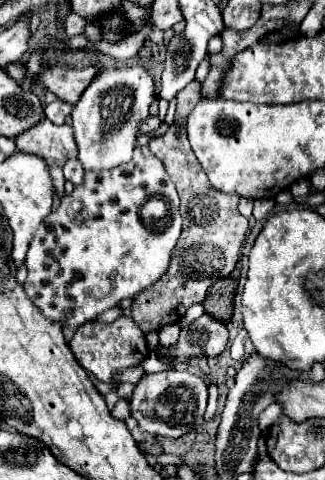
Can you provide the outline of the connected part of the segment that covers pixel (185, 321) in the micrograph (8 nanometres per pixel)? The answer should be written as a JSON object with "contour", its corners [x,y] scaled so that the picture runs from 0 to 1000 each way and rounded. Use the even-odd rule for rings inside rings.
{"contour":[[[588,635],[582,644],[575,644],[575,652],[563,656],[563,665],[551,669],[551,677],[557,681],[575,681],[582,673],[594,673],[606,660],[618,660],[625,656],[625,635]]]}

